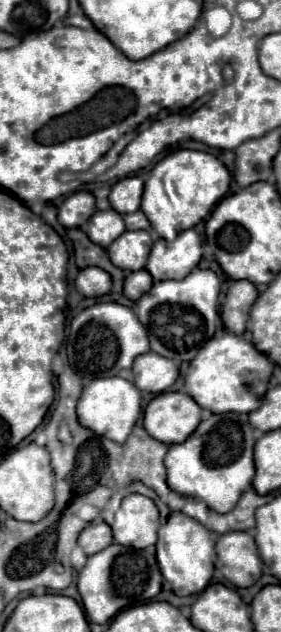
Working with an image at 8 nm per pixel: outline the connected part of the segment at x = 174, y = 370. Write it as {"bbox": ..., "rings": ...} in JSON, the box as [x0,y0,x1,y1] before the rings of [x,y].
{"bbox":[132,353,178,393],"rings":[[[154,353],[138,355],[138,359],[134,359],[132,371],[136,377],[134,385],[148,393],[162,393],[178,379],[178,367],[174,361],[162,359],[162,355]]]}

